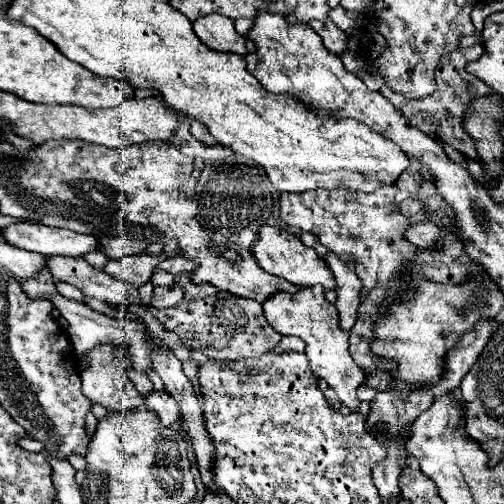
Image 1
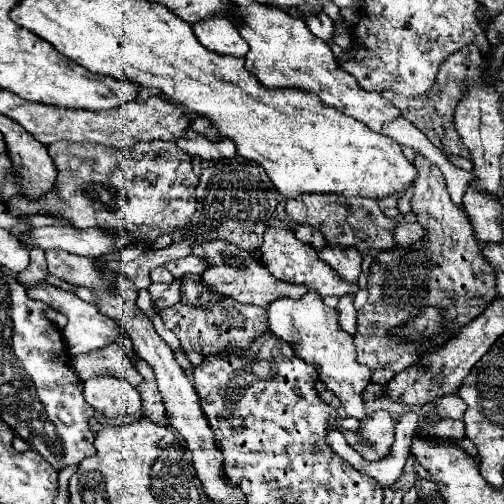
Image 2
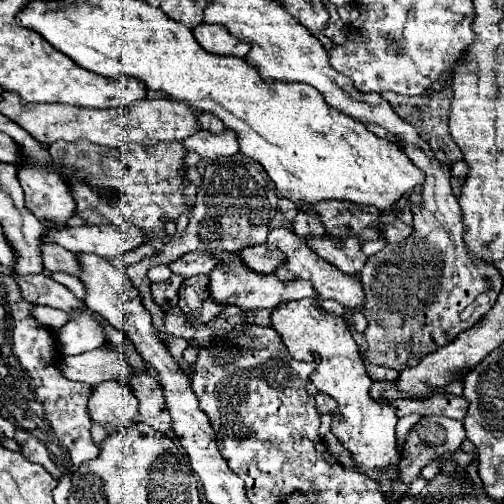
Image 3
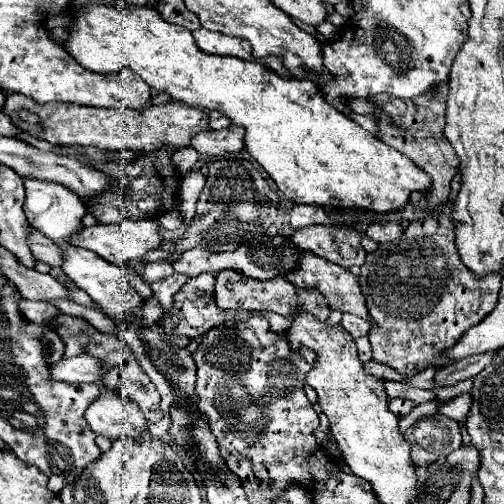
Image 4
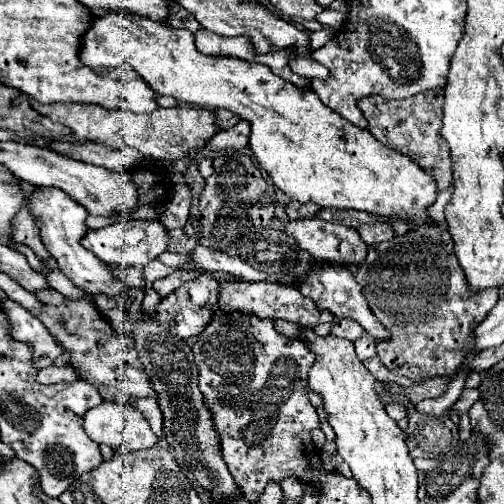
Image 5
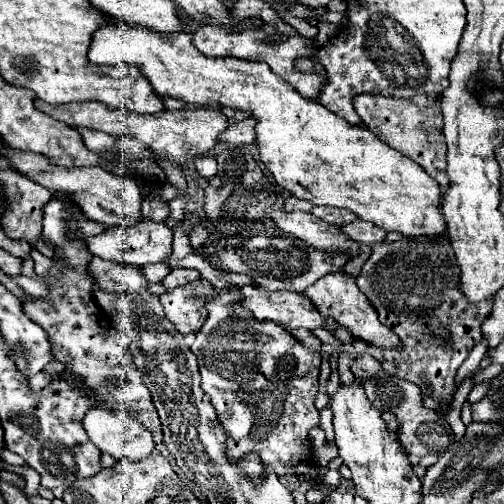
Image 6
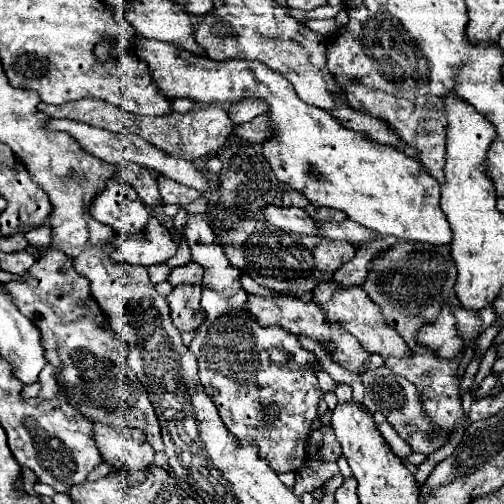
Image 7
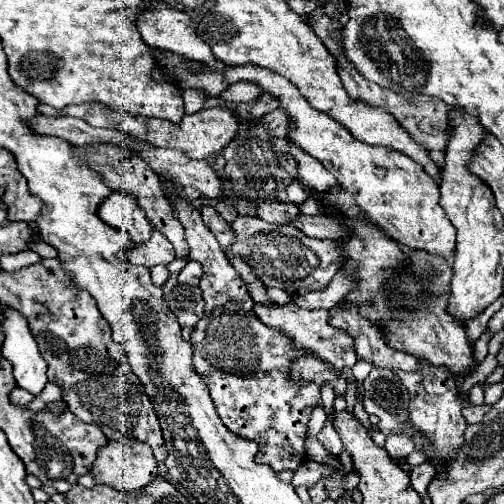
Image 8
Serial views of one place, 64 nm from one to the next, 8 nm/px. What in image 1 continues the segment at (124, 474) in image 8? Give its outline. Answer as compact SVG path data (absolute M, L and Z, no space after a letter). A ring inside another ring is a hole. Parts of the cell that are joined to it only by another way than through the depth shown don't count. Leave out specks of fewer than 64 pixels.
M102 344L84 352L80 358L82 362L86 362L86 366L80 370L82 392L90 402L102 404L106 410L116 410L116 412L130 412L142 408L142 398L134 388L134 384L130 382L130 378L126 376L126 368L130 364L128 354L120 354L114 344L108 346Z

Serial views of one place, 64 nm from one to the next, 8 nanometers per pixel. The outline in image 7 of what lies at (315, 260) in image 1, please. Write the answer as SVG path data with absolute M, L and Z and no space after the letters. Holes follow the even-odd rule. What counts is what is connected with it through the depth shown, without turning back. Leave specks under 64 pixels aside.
M326 280L324 284L316 284L316 288L312 290L312 300L316 304L320 304L320 308L326 310L326 318L330 322L338 322L346 332L350 332L352 336L358 338L358 342L362 344L364 350L368 350L370 354L378 352L384 358L388 356L410 356L410 350L406 346L406 342L398 336L396 330L392 330L386 320L382 318L380 308L376 308L376 304L366 296L366 292L360 286L350 286L350 288L342 288L338 282L334 280Z

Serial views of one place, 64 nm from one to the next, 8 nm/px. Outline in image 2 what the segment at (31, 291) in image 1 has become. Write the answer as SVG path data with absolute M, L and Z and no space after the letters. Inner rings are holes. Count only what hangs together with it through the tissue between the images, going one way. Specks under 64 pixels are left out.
M28 248L28 252L30 252L30 258L32 258L32 264L26 268L26 272L18 274L18 280L24 288L36 288L36 286L46 282L48 268L44 264L44 252L42 250Z

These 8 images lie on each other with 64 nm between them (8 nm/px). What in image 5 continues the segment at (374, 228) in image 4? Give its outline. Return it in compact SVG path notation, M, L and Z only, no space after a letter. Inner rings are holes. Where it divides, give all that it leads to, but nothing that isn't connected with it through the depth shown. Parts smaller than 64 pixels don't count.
M370 222L370 224L362 224L362 226L358 228L358 232L360 232L362 240L364 240L366 244L370 244L370 246L394 238L394 228L392 228L392 224L388 224L388 222Z

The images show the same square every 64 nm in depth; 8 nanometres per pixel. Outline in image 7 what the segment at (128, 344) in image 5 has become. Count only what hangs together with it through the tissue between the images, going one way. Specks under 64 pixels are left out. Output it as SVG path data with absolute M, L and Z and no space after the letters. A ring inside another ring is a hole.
M48 226L26 232L30 246L44 248L42 258L30 268L20 282L8 282L4 288L16 300L14 304L26 314L42 334L46 360L58 368L58 382L70 394L72 404L86 416L116 426L132 426L146 432L148 442L156 452L164 450L160 438L160 424L148 392L136 378L128 378L128 346L118 340L108 324L108 316L100 312L98 302L92 298L88 280L72 268L72 258L64 256L52 246Z

